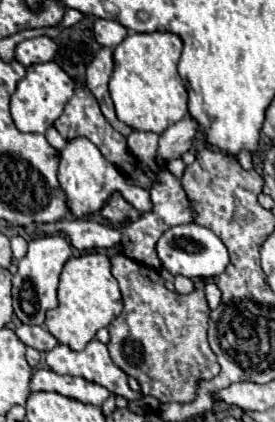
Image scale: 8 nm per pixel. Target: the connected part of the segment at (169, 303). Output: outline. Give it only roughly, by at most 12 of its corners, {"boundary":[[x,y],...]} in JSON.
{"boundary":[[112,256],[114,364],[142,394],[190,402],[220,370],[204,294]]}

